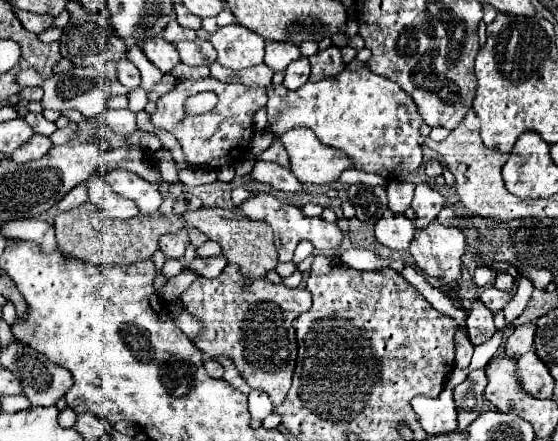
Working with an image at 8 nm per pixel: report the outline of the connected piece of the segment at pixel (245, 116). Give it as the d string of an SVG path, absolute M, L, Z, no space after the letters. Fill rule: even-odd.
M213 76L199 80L179 80L177 86L157 100L157 110L151 114L151 122L155 128L171 132L185 154L187 166L205 166L205 168L221 168L237 160L251 136L253 136L253 116L267 102L265 88L249 88L243 84L223 84ZM203 90L213 90L219 96L219 104L205 114L187 114L185 102L189 96L195 96Z

